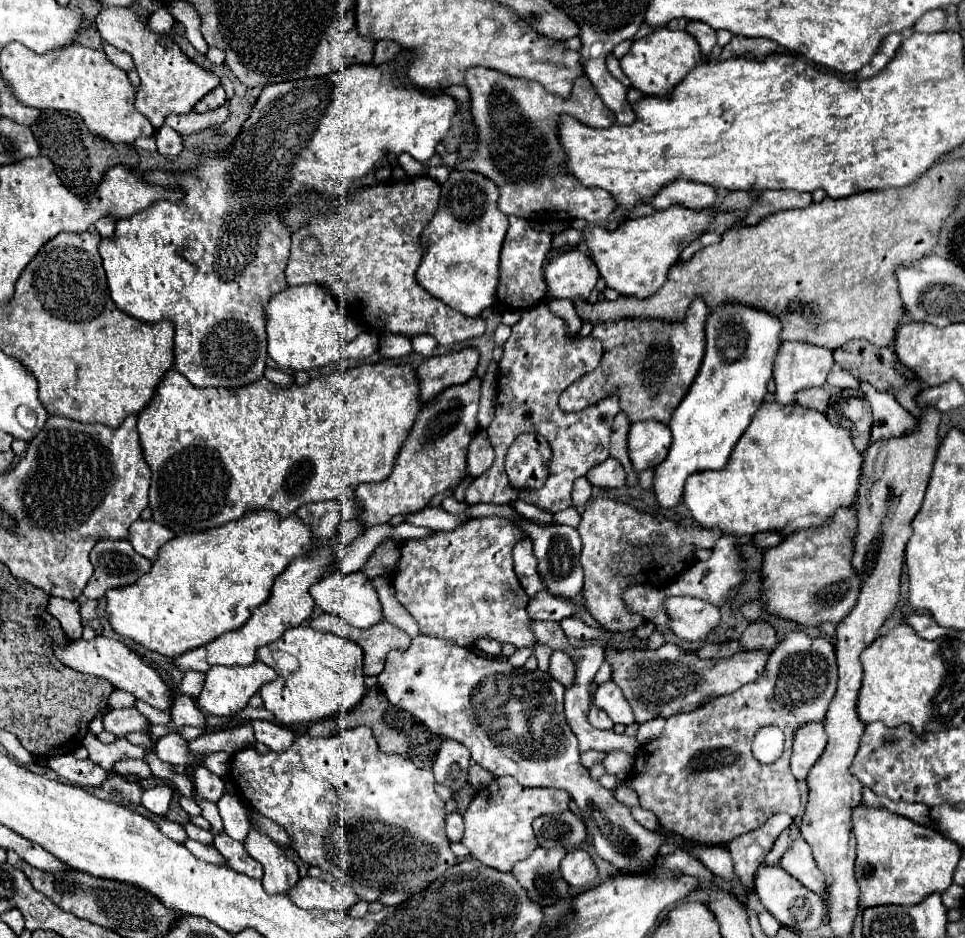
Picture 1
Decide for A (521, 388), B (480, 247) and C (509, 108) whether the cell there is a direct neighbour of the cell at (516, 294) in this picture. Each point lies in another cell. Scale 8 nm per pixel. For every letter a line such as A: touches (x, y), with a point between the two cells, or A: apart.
A: touches (532, 306)
B: touches (499, 258)
C: touches (518, 216)

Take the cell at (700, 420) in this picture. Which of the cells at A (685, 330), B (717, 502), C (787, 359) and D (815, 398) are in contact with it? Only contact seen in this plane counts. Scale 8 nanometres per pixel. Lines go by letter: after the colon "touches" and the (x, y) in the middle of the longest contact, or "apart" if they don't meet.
A: touches (699, 368)
B: touches (727, 460)
C: touches (774, 359)
D: apart

